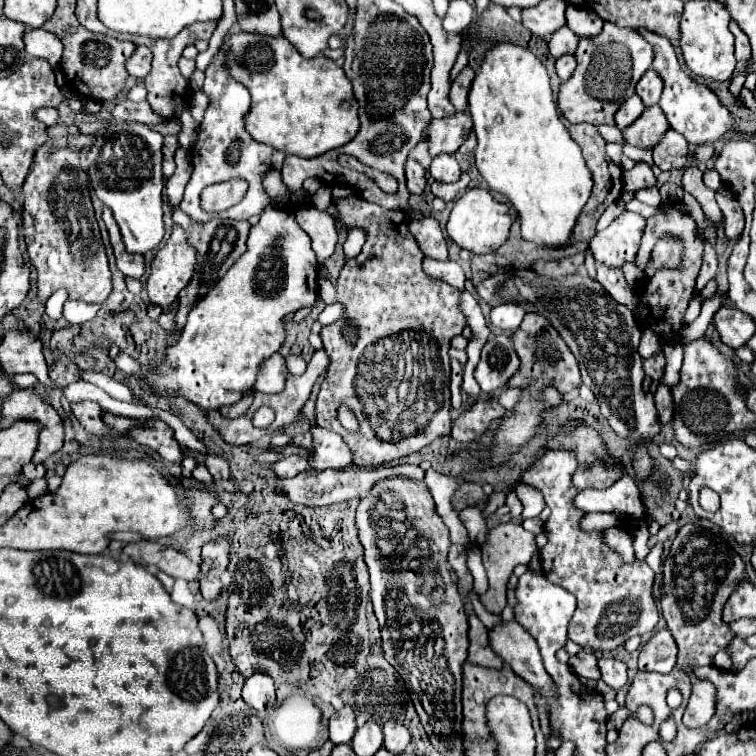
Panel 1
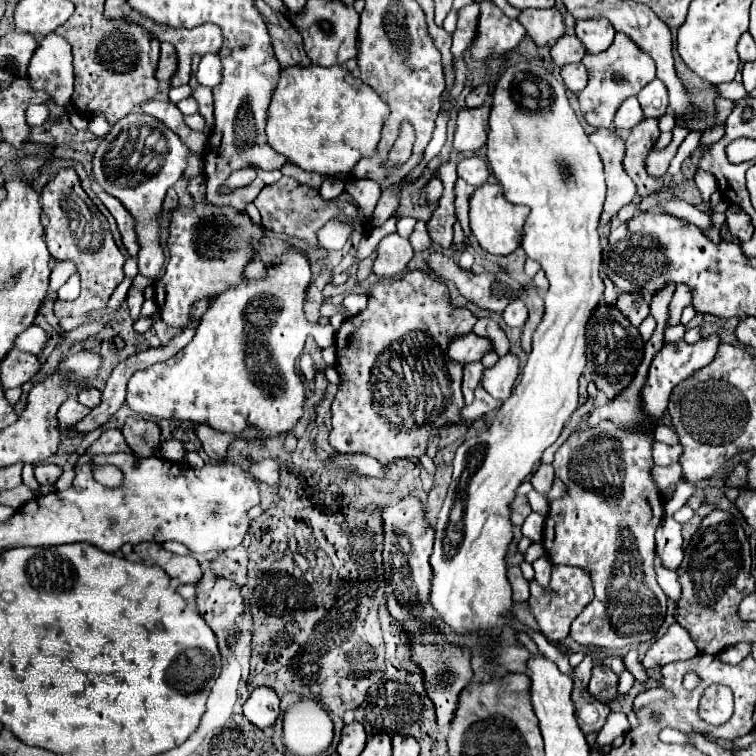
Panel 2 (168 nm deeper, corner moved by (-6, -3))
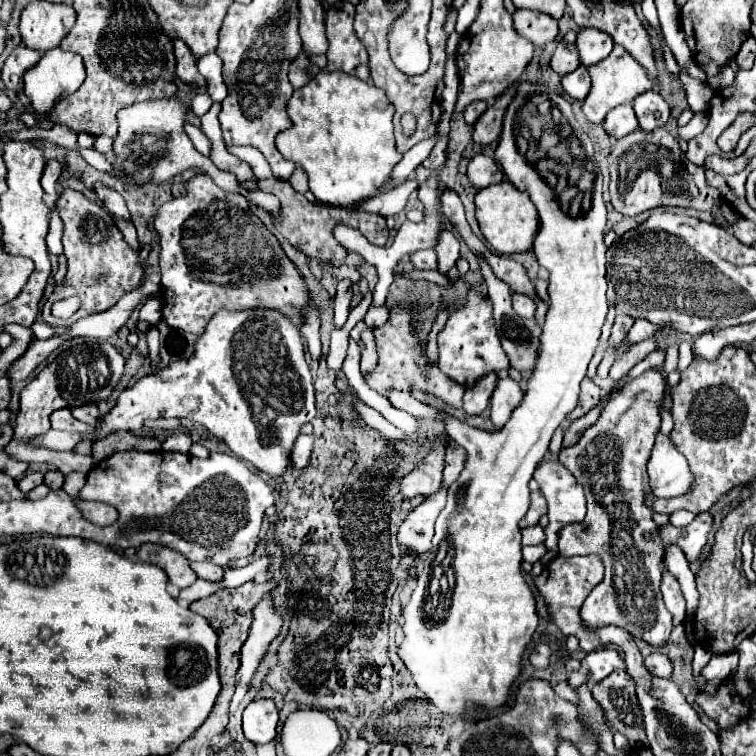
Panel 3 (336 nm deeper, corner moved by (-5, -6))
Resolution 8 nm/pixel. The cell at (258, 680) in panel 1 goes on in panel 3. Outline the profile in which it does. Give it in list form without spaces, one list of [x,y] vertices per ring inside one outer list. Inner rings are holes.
[[[254,699],[244,709],[244,735],[254,745],[264,745],[276,739],[278,709],[272,699]]]

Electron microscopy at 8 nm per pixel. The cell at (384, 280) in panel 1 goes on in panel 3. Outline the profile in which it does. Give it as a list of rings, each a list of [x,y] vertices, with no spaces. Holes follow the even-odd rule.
[[[394,307],[390,311],[390,319],[374,329],[376,335],[376,345],[378,345],[378,367],[374,373],[366,377],[366,383],[374,387],[378,393],[386,395],[388,389],[400,389],[400,391],[412,391],[412,389],[422,389],[428,393],[434,393],[440,401],[444,401],[450,407],[460,409],[462,407],[462,397],[464,397],[464,387],[458,385],[456,381],[448,379],[438,367],[432,367],[420,347],[420,341],[414,335],[412,319],[408,307]]]

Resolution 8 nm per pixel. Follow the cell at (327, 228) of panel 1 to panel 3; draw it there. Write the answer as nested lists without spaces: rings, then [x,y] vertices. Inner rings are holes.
[[[432,137],[432,139],[420,141],[416,147],[412,147],[408,153],[404,153],[402,161],[396,165],[394,181],[406,181],[406,179],[410,177],[410,173],[414,173],[414,169],[430,155],[434,143],[436,143],[436,141],[434,141],[434,137]]]

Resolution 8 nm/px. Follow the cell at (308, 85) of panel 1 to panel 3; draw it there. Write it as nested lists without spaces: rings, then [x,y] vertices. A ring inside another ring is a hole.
[[[320,71],[306,87],[294,91],[288,101],[288,115],[294,125],[276,137],[276,145],[284,159],[298,163],[308,173],[310,191],[316,201],[334,207],[352,207],[358,201],[374,197],[382,185],[390,183],[390,173],[402,159],[402,153],[398,153],[394,141],[394,105],[388,101],[384,91],[348,73]]]

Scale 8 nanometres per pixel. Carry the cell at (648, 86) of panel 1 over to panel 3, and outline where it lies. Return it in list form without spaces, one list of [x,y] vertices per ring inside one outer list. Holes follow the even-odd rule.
[[[648,91],[644,95],[638,95],[634,99],[632,107],[636,111],[642,131],[654,131],[656,127],[664,127],[670,117],[670,109],[668,109],[666,101],[656,91]]]

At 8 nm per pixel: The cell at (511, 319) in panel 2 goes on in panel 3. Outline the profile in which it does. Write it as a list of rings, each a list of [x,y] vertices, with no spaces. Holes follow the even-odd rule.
[[[512,293],[512,307],[520,317],[534,317],[536,313],[534,297],[524,295],[524,293]]]

